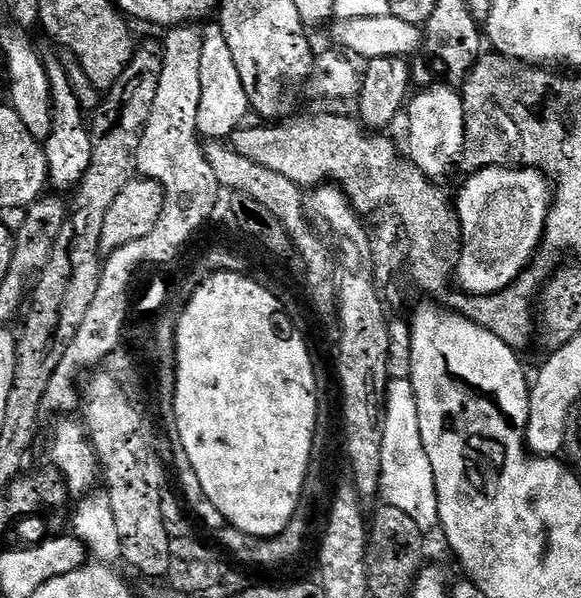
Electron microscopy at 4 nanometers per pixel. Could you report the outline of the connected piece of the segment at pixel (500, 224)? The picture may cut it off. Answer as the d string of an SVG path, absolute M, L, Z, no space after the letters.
M509 165L502 167L484 168L474 174L471 174L466 180L467 183L463 185L458 191L458 201L456 200L456 219L462 226L462 256L459 259L459 265L456 272L456 283L458 283L463 292L468 295L499 295L505 287L510 287L517 279L520 278L521 273L543 246L543 235L545 233L545 221L549 217L549 211L552 200L552 183L542 176L541 170L535 169L529 165Z

